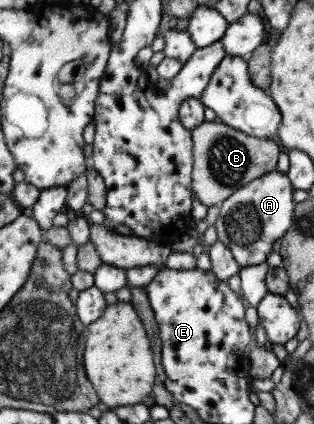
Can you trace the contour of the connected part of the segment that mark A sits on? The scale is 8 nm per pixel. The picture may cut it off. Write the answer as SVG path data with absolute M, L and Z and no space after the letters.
M271 170L261 178L249 182L220 205L221 212L216 224L217 240L229 246L242 267L263 264L273 248L273 242L286 234L293 224L295 203L293 184L286 174Z

